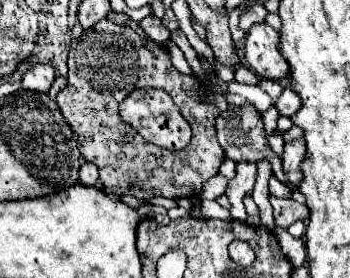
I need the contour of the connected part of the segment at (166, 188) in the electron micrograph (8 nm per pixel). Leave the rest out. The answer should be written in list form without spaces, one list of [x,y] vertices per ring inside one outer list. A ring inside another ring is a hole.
[[[103,18],[95,26],[83,30],[79,38],[71,40],[67,88],[63,88],[55,100],[73,126],[83,158],[99,166],[99,178],[105,192],[111,196],[131,194],[139,200],[155,196],[195,198],[199,196],[203,182],[213,178],[225,160],[215,136],[215,118],[221,116],[221,110],[201,100],[199,90],[205,86],[205,80],[197,74],[189,76],[173,68],[165,46],[139,38],[129,26],[119,26]],[[137,88],[161,88],[171,94],[193,130],[187,148],[173,152],[151,146],[133,126],[121,122],[117,104]]]

